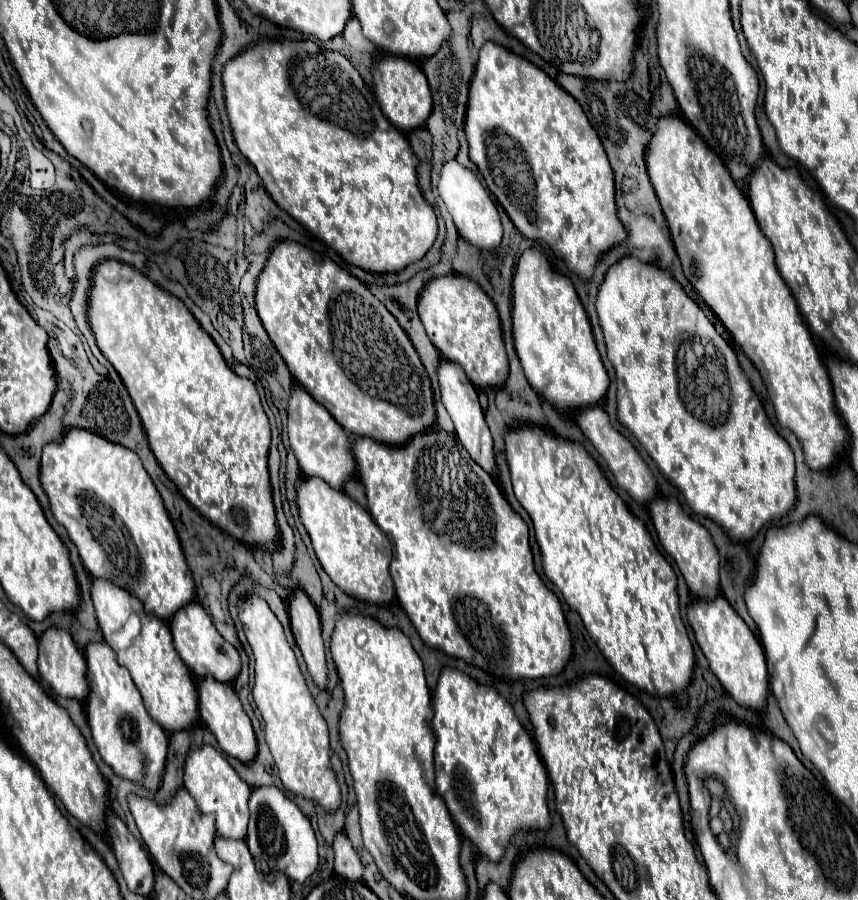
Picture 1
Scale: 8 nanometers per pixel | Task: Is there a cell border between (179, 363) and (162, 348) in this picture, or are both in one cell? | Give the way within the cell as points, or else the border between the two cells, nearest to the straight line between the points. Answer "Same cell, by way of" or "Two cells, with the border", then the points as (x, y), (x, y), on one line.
Same cell, by way of (173, 352)

